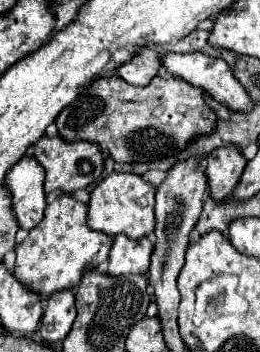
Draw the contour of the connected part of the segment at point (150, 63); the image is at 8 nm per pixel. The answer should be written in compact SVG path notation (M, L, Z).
M144 47L134 57L116 69L116 75L130 85L148 85L150 79L160 71L162 57L154 47Z

